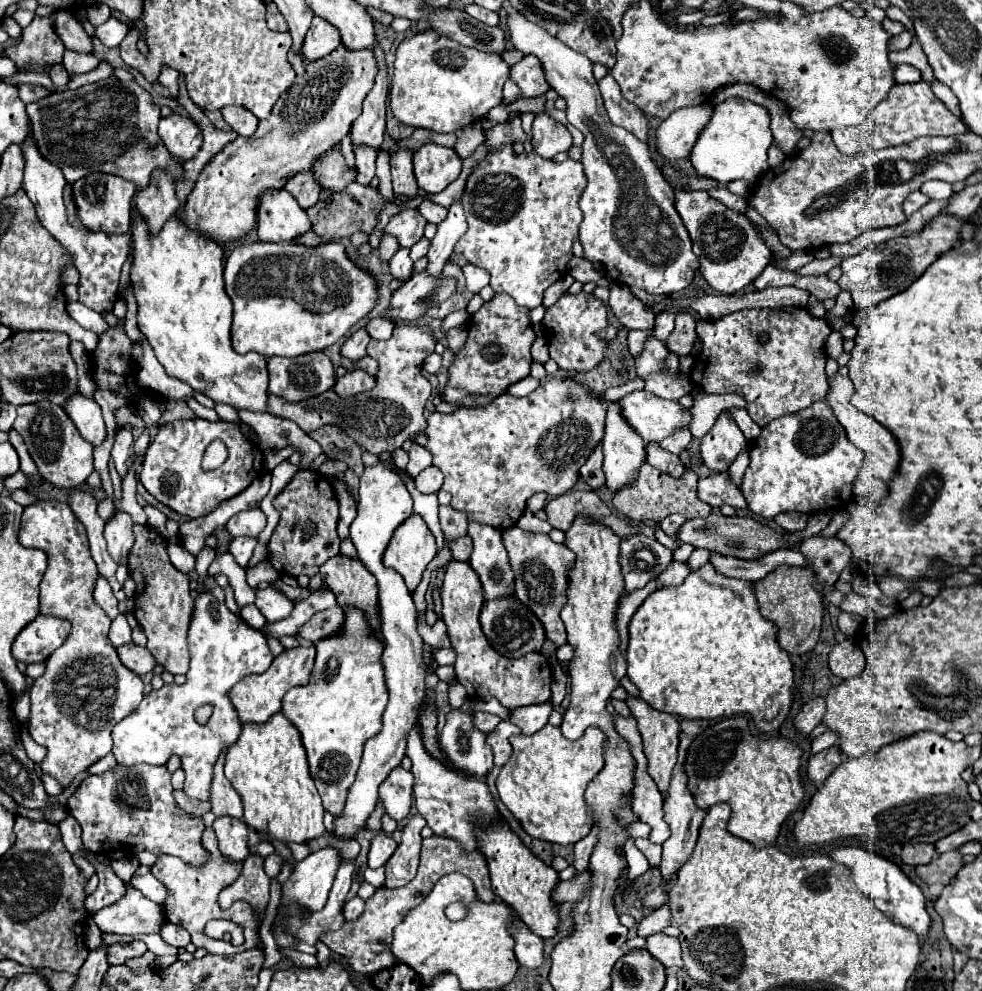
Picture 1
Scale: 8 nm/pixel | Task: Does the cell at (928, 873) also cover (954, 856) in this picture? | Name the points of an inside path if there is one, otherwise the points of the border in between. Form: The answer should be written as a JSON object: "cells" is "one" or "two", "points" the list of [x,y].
{"cells":"one","points":[[942,866]]}

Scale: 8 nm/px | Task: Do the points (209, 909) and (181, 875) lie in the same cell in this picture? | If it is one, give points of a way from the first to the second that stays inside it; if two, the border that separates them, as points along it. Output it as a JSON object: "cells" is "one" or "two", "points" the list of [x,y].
{"cells":"one","points":[[208,903]]}

